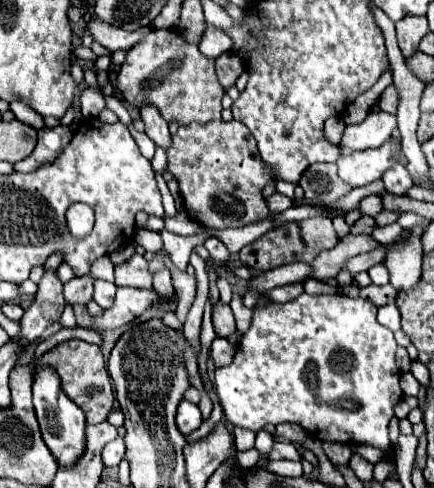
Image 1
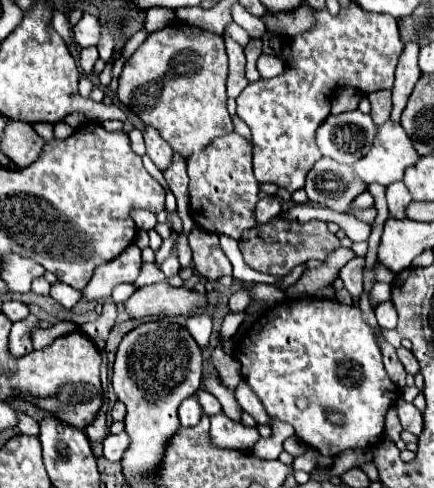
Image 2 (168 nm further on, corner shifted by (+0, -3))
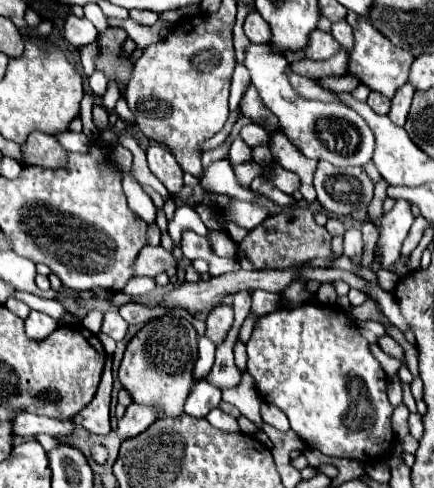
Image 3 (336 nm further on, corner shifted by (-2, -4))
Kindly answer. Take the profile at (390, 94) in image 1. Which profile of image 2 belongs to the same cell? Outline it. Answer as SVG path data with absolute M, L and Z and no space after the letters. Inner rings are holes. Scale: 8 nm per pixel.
M380 90L380 92L372 92L368 96L370 104L372 104L372 110L370 110L370 116L372 120L380 126L384 122L390 120L390 112L392 112L392 92L390 90Z

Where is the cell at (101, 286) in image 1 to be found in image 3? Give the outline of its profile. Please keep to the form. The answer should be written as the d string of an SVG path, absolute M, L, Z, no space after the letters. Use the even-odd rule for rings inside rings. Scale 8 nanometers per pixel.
M108 311L108 313L104 313L102 331L104 331L106 335L110 335L112 339L120 341L120 339L124 339L124 337L126 337L128 323L118 315L118 311Z

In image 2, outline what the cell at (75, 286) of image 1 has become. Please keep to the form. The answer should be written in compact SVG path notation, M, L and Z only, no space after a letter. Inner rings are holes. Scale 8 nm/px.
M130 244L120 256L94 270L94 276L82 290L82 300L92 302L98 298L108 298L116 284L134 282L140 272L140 266L142 266L140 248L136 244Z

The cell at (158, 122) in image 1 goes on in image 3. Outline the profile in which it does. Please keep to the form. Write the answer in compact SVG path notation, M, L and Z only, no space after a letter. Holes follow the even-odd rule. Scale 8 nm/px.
M160 145L148 147L146 155L148 155L148 167L150 167L150 171L160 179L160 183L172 195L176 195L182 189L182 185L184 185L184 181L182 181L184 171L180 169L176 157L168 149L164 149Z

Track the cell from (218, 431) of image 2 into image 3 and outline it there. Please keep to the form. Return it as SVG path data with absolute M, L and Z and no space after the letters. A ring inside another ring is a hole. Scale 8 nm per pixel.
M212 409L210 413L208 413L208 417L206 417L214 427L218 427L220 431L230 431L230 433L234 433L234 431L238 431L238 423L236 423L236 419L234 417L230 417L228 413L224 413L222 409Z

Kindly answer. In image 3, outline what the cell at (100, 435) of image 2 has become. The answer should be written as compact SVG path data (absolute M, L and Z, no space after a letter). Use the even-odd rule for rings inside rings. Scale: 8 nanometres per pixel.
M106 359L102 381L98 385L94 399L90 401L90 405L86 405L86 409L76 413L72 419L76 425L82 425L90 433L100 433L100 435L110 433L110 391L112 391L110 367L112 367L112 361Z

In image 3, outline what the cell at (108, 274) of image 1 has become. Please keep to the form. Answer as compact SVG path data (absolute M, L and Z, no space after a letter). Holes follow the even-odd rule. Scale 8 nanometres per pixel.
M134 277L132 281L128 281L130 285L126 285L122 291L124 293L128 293L128 295L146 295L146 293L150 293L154 287L156 287L156 283L154 283L154 279L150 279L150 277Z

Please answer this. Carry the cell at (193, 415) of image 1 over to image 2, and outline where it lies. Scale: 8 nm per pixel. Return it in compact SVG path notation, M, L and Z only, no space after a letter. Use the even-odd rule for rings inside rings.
M190 396L188 400L184 400L180 404L180 424L182 426L196 426L200 422L200 416L202 416L202 408L196 400L196 396Z

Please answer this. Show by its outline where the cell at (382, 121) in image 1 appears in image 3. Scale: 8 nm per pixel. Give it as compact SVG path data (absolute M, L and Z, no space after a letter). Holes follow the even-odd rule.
M268 43L250 45L246 51L246 63L250 71L252 85L258 89L264 105L276 113L280 129L284 135L298 147L302 155L308 159L324 159L336 167L364 167L374 153L374 135L368 123L350 107L338 101L320 101L320 99L306 99L298 95L298 91L290 85L284 73L284 57L274 55Z

